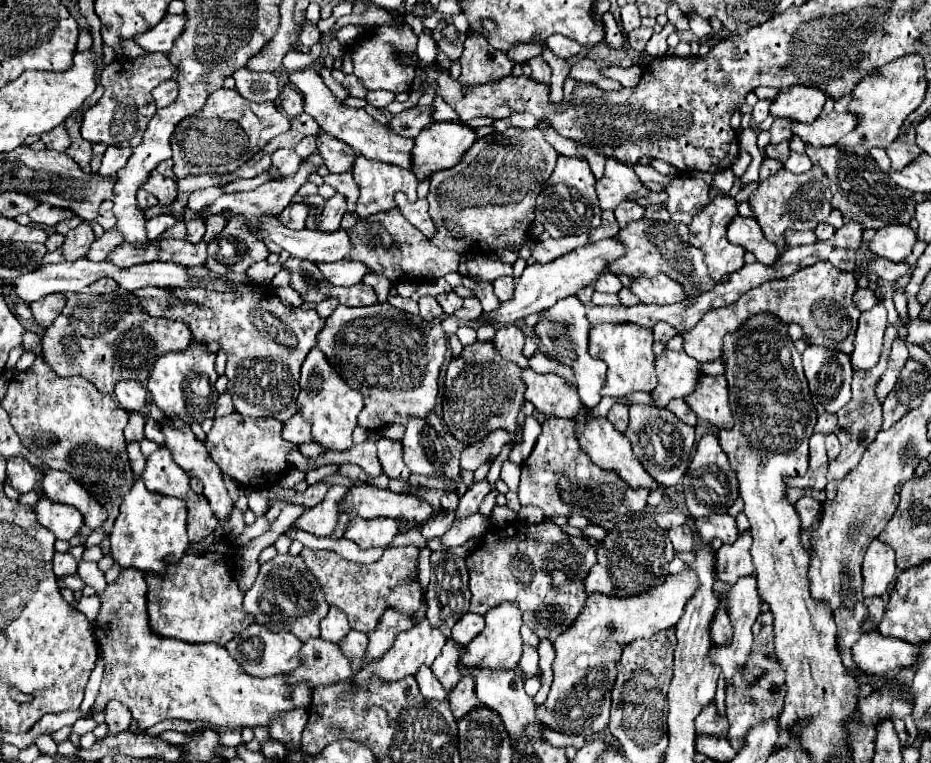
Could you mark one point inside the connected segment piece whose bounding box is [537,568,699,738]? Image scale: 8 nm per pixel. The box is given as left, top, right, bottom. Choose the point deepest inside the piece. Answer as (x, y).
(585, 668)

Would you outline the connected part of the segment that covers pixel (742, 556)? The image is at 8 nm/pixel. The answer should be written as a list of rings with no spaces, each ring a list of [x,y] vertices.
[[[743,534],[737,538],[731,546],[721,546],[715,552],[717,558],[717,580],[727,584],[727,590],[741,578],[753,574],[753,562],[751,562],[751,536]]]

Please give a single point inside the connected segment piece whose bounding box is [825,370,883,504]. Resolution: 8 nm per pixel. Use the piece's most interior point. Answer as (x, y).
(859, 422)

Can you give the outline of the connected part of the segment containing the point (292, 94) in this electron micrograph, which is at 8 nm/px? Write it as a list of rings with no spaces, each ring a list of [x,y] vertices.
[[[285,86],[281,92],[281,108],[287,112],[287,116],[295,118],[303,112],[303,100],[301,94],[297,90],[293,90],[291,86]]]

